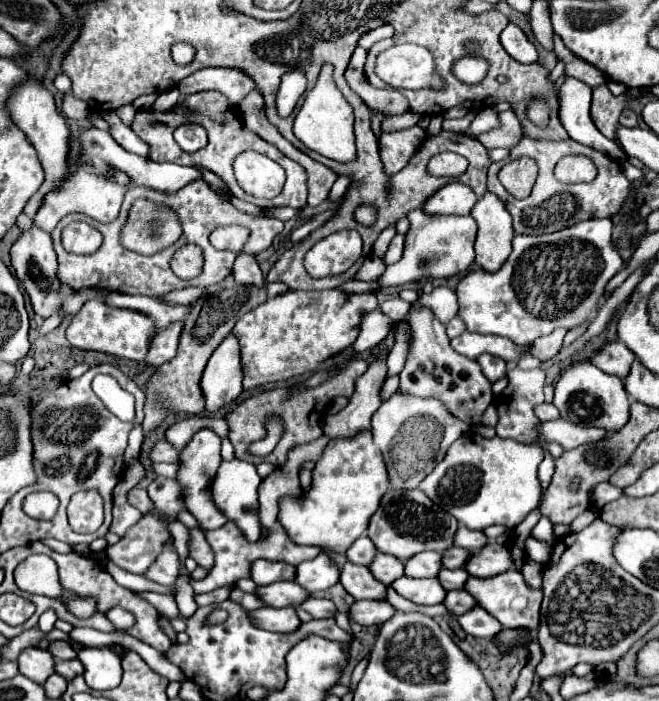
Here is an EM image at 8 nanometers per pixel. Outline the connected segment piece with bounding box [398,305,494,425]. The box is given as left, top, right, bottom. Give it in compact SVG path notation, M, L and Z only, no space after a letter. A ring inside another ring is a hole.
M414 305L410 309L410 323L412 323L412 349L410 357L400 373L400 387L398 393L414 395L414 397L432 397L446 405L446 409L460 421L468 425L478 425L482 413L492 403L492 391L490 381L482 375L480 365L474 359L466 359L464 355L456 353L450 347L450 339L446 337L446 331L442 325L438 325L438 319L426 311L426 307Z

